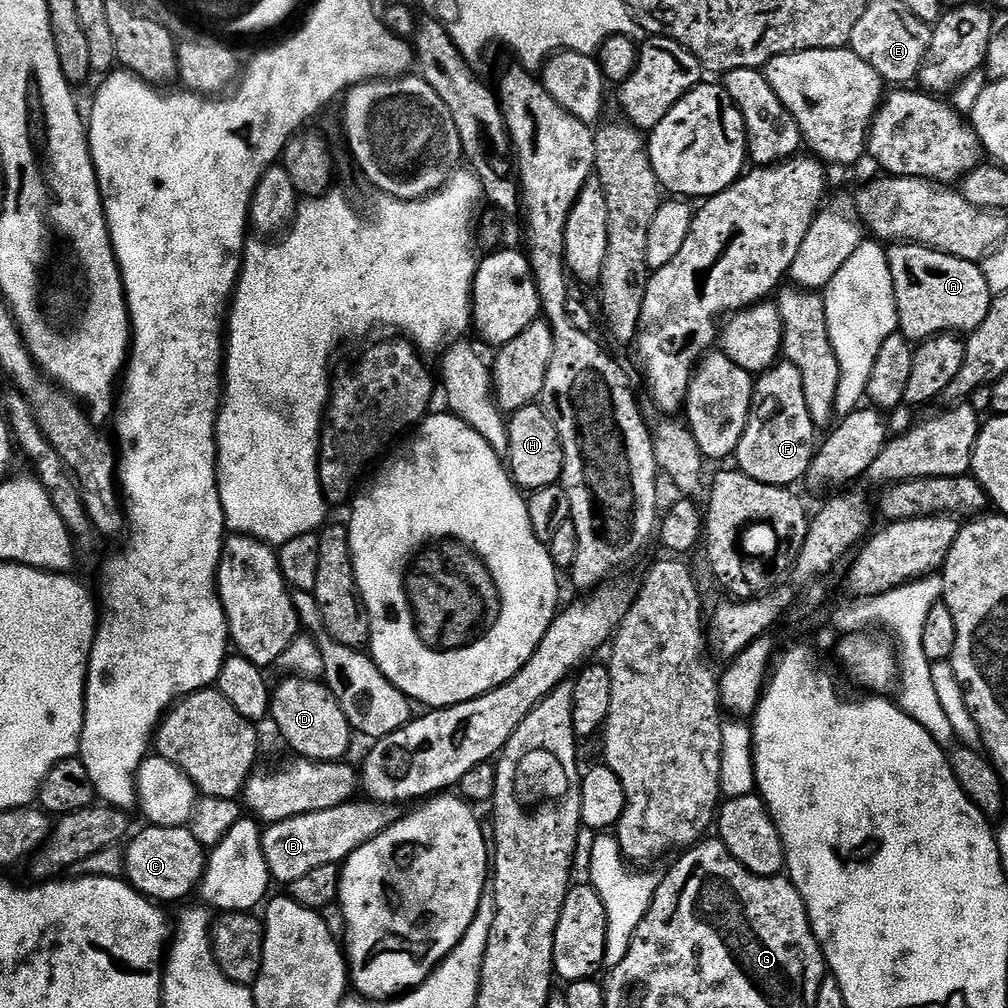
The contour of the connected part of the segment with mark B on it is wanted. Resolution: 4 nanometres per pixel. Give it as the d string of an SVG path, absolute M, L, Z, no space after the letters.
M353 798L347 804L334 806L330 810L318 810L314 814L302 814L277 824L269 824L262 832L262 847L268 871L271 872L273 881L281 880L281 885L287 886L308 874L310 870L318 870L318 866L343 865L348 856L354 854L354 850L366 846L366 842L378 838L378 834L397 824L401 815L401 809L397 805L380 804L377 800L367 798Z

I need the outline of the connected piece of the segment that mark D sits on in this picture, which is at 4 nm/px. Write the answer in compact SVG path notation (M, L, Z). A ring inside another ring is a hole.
M288 674L280 685L275 685L270 709L271 723L276 723L280 736L293 748L297 757L306 760L343 761L352 744L354 730L348 725L338 698L334 698L327 684L316 678Z

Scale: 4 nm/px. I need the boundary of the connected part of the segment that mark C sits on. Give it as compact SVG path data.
M148 826L145 829L145 832L140 832L137 836L135 833L131 837L127 845L129 846L128 856L126 852L122 860L127 883L153 902L180 900L191 892L193 895L197 891L200 879L204 876L206 849L200 845L198 838L194 838L191 827Z

